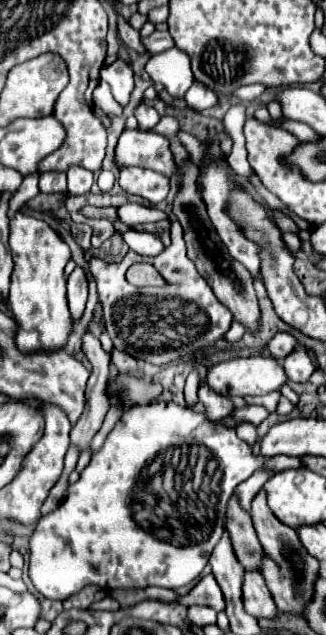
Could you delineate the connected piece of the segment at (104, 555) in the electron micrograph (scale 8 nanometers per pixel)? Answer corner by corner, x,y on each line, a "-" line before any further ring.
157,401
157,405
147,405
147,407
141,407
141,409
129,409
129,413
123,413
121,419
117,421
117,425
113,427
113,431
107,435
101,451
81,471
79,481
69,485
67,499
53,513
39,519
37,527
33,531
33,537
29,539
29,579
31,579
33,587
47,599
65,601
67,597
79,593
87,585
97,585
105,591
113,591
113,589
145,589
145,587
151,587
151,585
167,587
167,589
179,589
179,587
191,583
195,577
201,575
203,567
209,561
211,551
215,549
215,545
219,543
219,539
223,535
225,507
227,507
227,501
233,495
235,487
239,483
243,483
247,477
251,477
251,473
255,469
261,469
261,467
273,469
277,473
281,469
301,467
301,461
297,457
287,457
287,455
277,455
277,457
269,457
269,459
265,459
261,455
255,457
251,447
243,439
237,437
235,429
227,429
223,425
217,425
217,423
209,421
205,415
191,411
189,407
179,407
175,403

